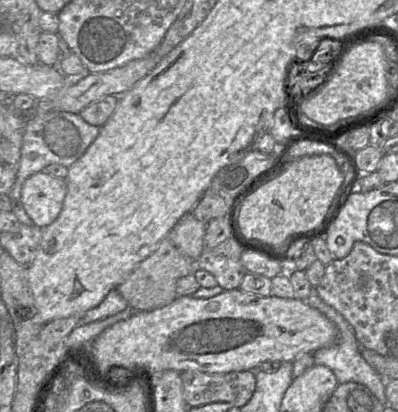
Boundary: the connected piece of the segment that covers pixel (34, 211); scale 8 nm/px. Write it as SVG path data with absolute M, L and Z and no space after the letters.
M44 170L29 176L22 186L22 205L34 224L40 228L53 223L60 214L67 193L65 179Z

